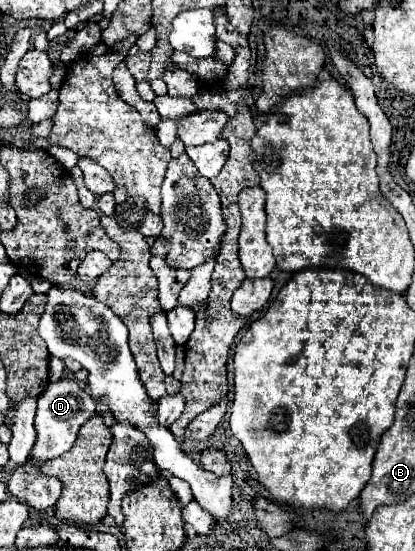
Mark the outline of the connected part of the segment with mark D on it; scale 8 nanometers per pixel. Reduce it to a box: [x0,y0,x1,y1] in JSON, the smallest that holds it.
[30,378,96,462]

